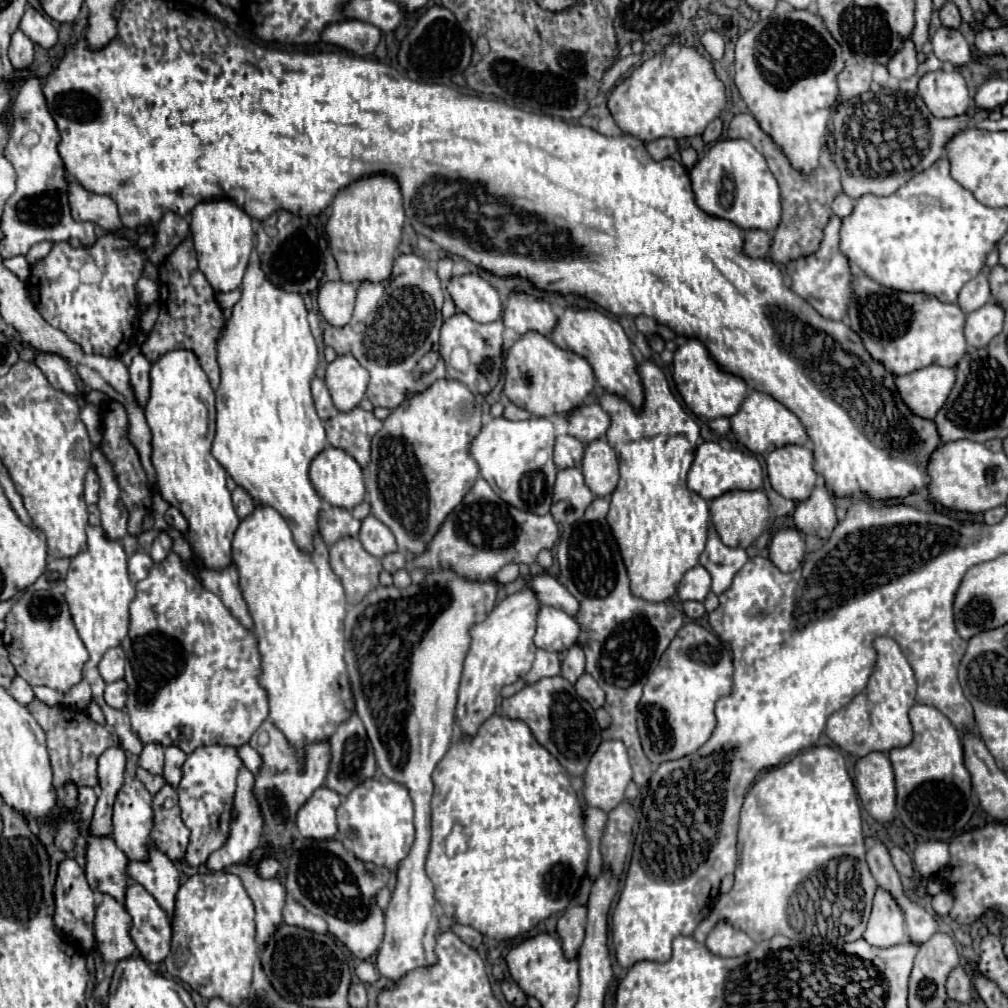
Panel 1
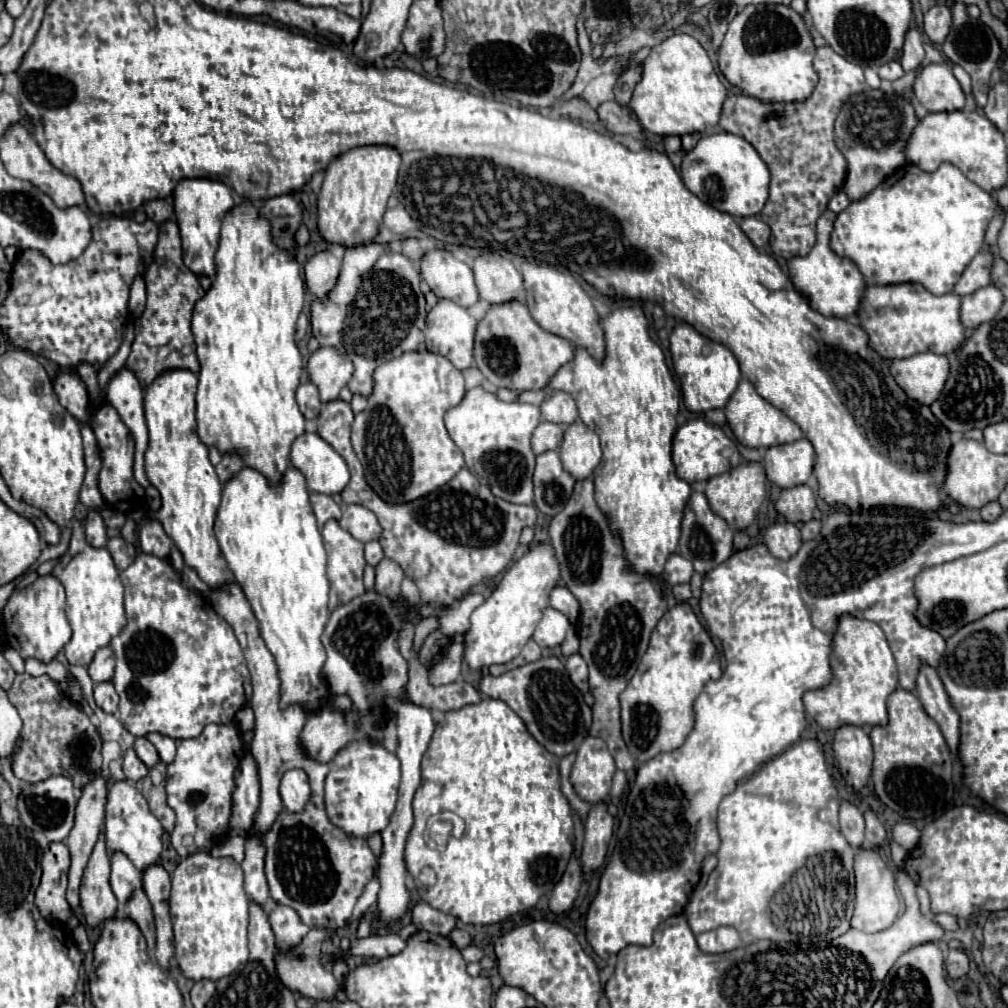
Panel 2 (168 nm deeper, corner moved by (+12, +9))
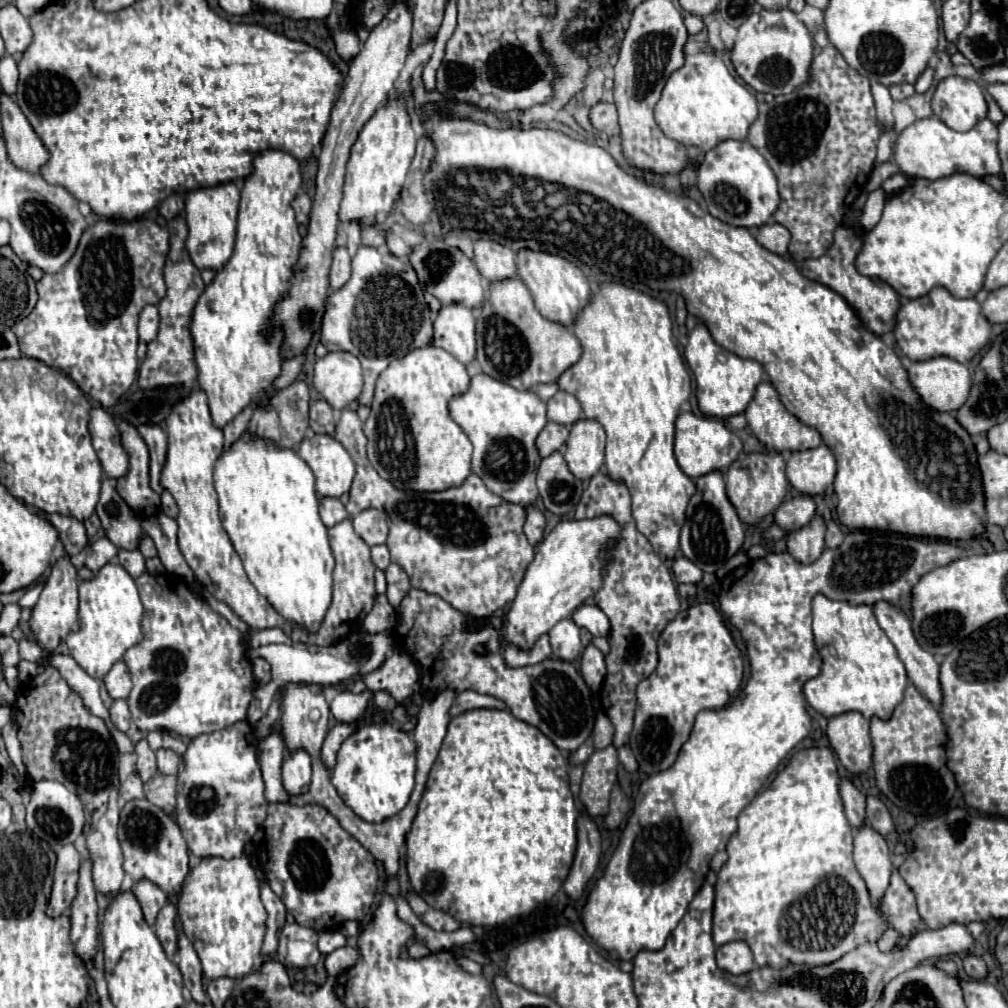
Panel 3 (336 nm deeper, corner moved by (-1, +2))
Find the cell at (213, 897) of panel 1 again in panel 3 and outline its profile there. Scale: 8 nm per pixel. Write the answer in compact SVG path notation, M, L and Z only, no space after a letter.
M202 858L202 862L190 870L190 876L180 892L178 916L186 938L192 940L200 956L206 978L216 980L222 976L244 976L260 958L262 938L266 934L264 922L268 914L264 914L260 884L248 858Z

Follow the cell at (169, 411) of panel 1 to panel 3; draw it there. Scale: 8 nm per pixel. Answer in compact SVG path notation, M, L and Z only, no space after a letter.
M194 390L184 396L166 418L168 434L168 458L162 470L162 486L174 496L178 504L178 542L188 566L192 568L196 580L220 602L228 604L234 614L244 620L252 630L262 628L286 628L286 620L268 604L264 596L250 584L242 560L236 554L222 522L218 516L218 496L212 482L214 462L224 448L224 436L218 426L214 426L208 410L208 400L202 390Z

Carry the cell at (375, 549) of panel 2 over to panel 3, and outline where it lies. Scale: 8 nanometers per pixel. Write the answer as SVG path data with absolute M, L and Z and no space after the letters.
M380 544L380 546L374 546L374 548L372 548L372 562L374 562L376 568L380 568L380 570L386 570L386 568L388 568L388 564L390 564L390 554L388 554L386 544Z

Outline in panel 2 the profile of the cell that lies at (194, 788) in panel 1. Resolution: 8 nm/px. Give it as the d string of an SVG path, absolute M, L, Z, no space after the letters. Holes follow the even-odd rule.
M207 725L199 737L181 739L177 755L167 765L167 803L177 815L171 833L173 849L187 857L197 849L209 847L227 835L231 815L231 793L235 789L235 771L243 753L243 739L235 725ZM191 835L193 845L185 847L183 839Z

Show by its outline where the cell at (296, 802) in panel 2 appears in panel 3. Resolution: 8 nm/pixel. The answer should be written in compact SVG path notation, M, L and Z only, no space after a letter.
M306 750L286 752L282 760L282 786L288 794L302 794L308 790L312 778L312 758Z

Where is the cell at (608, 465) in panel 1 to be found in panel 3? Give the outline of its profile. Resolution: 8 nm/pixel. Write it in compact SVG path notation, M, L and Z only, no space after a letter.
M588 418L578 420L570 430L564 452L570 472L580 480L588 480L600 472L604 464L604 444L606 434L600 422Z

